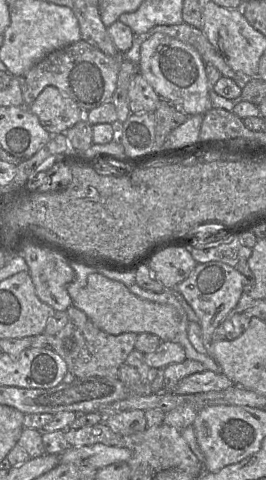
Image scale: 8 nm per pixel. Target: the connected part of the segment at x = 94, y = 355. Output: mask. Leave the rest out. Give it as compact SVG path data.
M71 305L66 310L68 322L55 335L53 350L66 362L68 372L75 378L106 377L117 378L121 365L134 350L136 333L108 334L97 328L80 309Z

